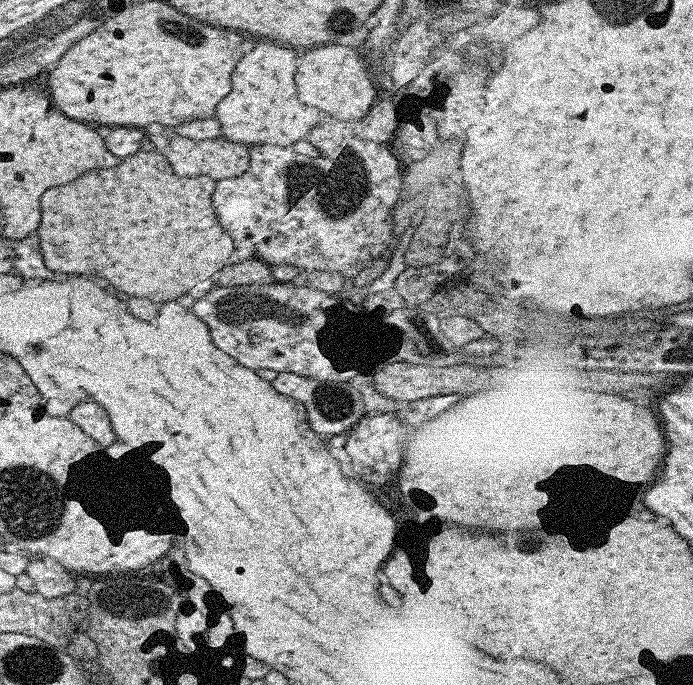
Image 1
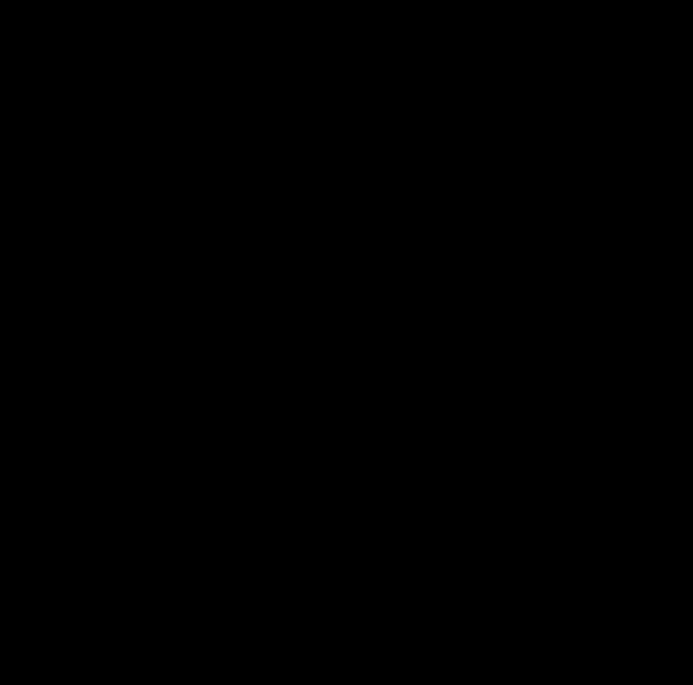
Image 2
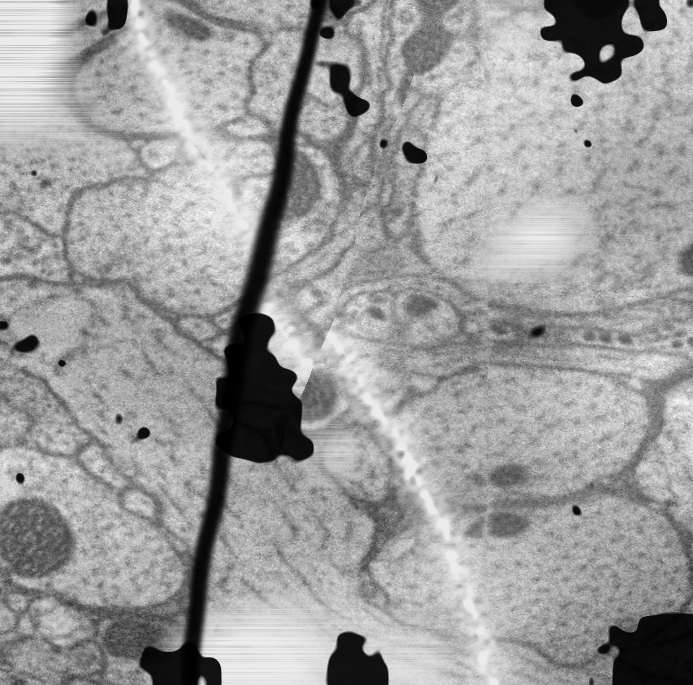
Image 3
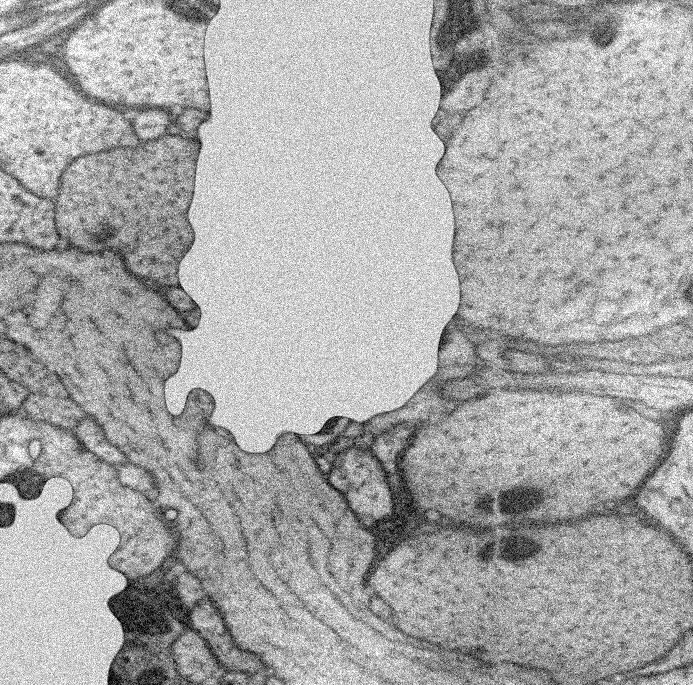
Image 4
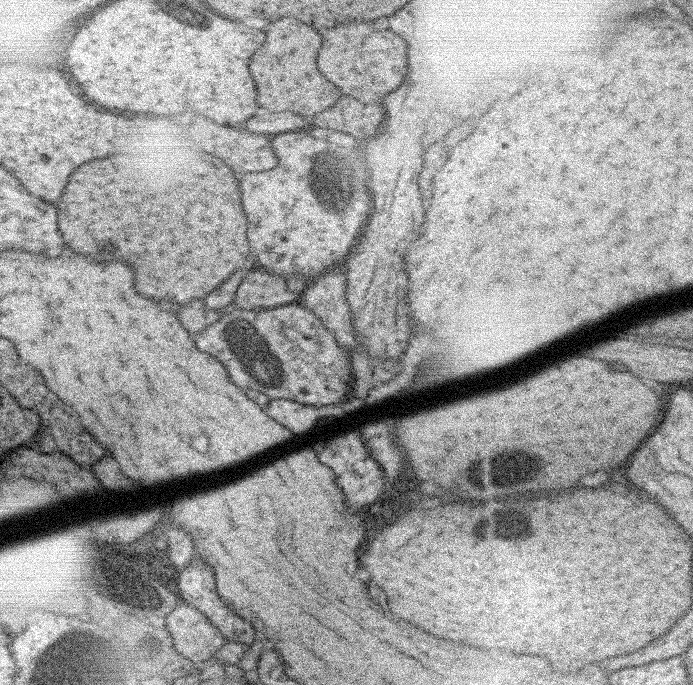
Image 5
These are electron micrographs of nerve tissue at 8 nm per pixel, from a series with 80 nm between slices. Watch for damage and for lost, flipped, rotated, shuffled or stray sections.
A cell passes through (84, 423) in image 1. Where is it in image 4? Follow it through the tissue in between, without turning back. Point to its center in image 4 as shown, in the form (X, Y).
(90, 436)

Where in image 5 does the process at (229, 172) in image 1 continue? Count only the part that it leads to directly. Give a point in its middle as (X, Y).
(244, 152)

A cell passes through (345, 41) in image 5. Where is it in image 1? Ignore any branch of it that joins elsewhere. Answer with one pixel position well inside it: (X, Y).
(333, 80)

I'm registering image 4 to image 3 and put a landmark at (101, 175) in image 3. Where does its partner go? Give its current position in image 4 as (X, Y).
(91, 148)

